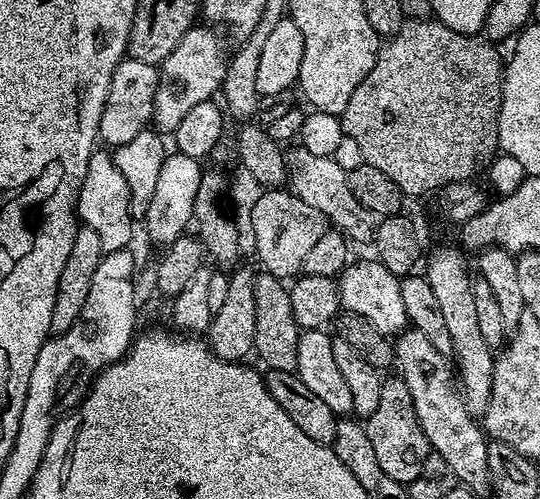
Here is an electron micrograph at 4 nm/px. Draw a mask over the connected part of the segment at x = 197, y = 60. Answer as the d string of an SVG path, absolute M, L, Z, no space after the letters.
M204 28L189 29L187 35L179 39L179 47L175 47L175 51L171 51L171 55L167 55L167 59L159 66L161 78L157 84L152 124L156 132L162 135L176 134L179 123L183 123L191 107L214 100L224 83L227 53L225 55L220 39L213 34L216 32L212 28Z

